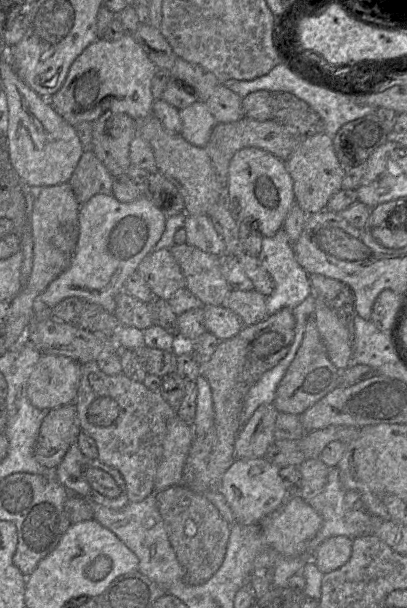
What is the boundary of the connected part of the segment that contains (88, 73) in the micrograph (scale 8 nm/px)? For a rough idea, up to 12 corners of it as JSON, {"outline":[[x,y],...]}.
{"outline":[[132,34],[98,38],[48,100],[72,126],[152,115],[157,70]]}

